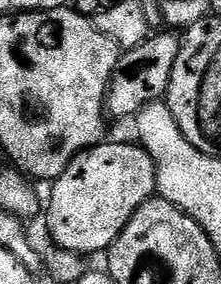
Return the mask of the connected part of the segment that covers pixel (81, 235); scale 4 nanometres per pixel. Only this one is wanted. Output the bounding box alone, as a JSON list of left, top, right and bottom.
[46,141,157,257]

